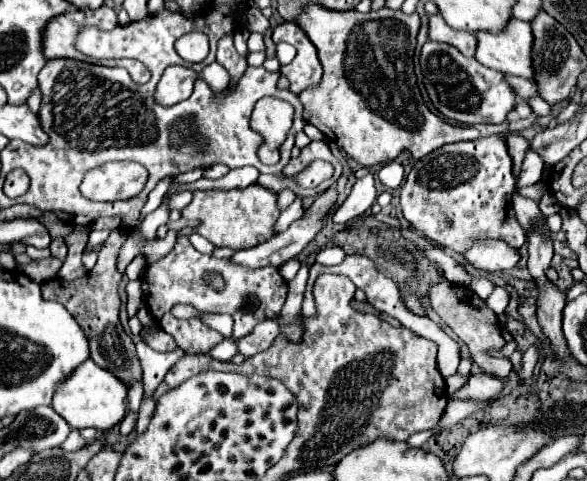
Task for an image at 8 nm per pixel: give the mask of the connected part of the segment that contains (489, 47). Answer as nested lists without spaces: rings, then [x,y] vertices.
[[[511,19],[507,29],[499,35],[479,31],[475,33],[479,45],[475,59],[489,69],[501,71],[505,75],[517,75],[523,79],[533,79],[533,35],[531,23]]]

